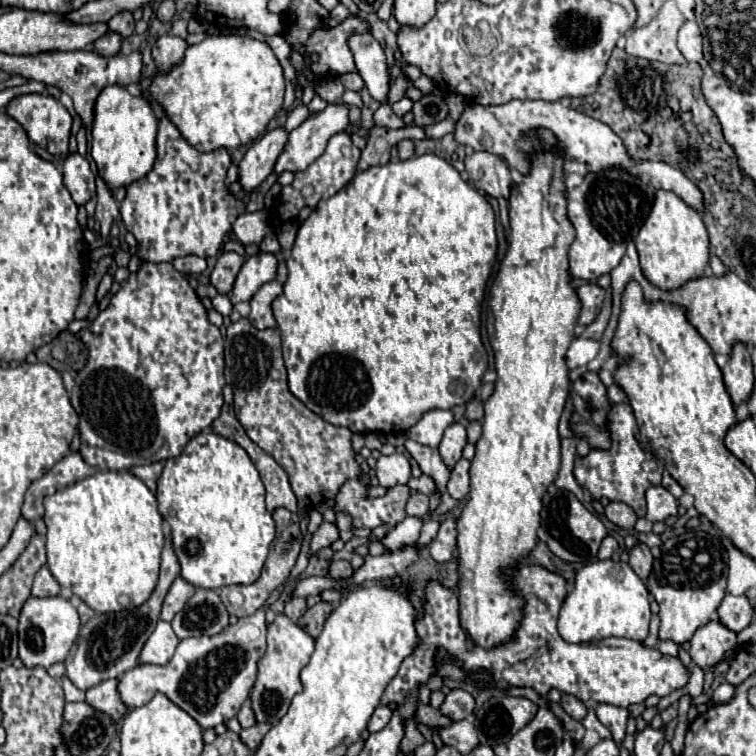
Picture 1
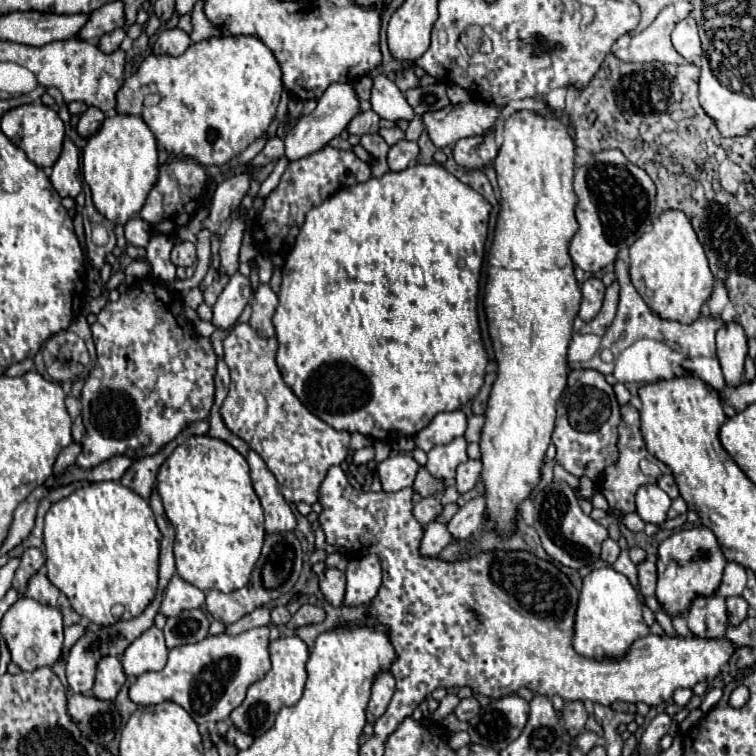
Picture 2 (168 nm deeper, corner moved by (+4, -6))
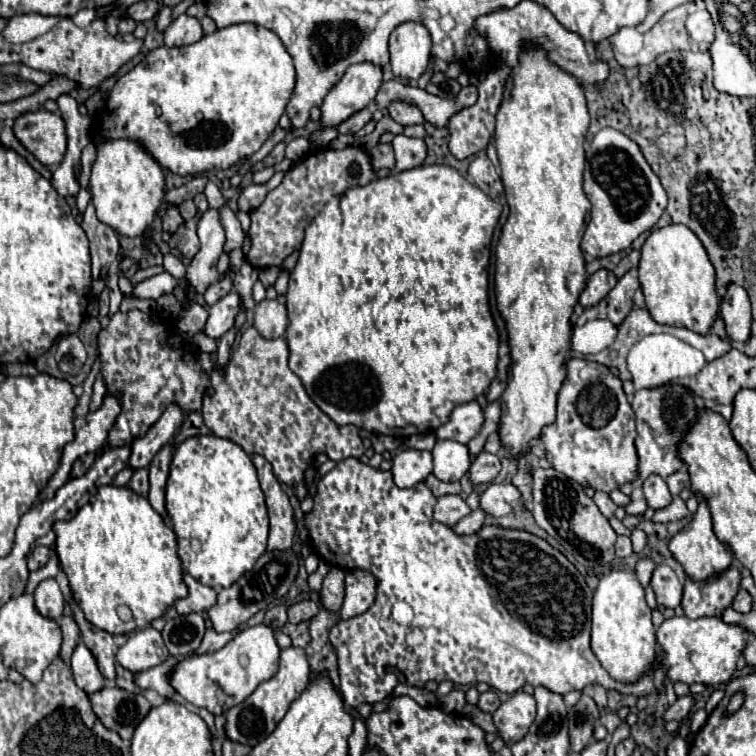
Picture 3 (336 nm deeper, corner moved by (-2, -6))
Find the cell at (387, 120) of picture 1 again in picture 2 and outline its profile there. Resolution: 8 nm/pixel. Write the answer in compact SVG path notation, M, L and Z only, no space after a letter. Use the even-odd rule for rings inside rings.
M369 110L369 112L359 112L351 122L349 122L349 132L351 134L359 134L359 136L363 136L363 134L369 134L369 132L379 132L379 116L373 112L373 110Z

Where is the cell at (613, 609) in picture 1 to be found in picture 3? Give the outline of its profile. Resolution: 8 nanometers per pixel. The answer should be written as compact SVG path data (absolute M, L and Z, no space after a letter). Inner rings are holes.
M611 570L599 580L593 596L593 630L591 648L601 666L617 682L637 682L651 670L657 660L657 638L651 622L651 608L645 602L645 590L637 582L635 572Z

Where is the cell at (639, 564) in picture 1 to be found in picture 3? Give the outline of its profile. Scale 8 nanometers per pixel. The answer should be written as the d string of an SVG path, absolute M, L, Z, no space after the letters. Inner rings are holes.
M661 564L655 568L653 578L651 578L651 588L657 594L657 604L665 608L675 608L681 604L681 594L683 594L683 584L677 580L675 572Z

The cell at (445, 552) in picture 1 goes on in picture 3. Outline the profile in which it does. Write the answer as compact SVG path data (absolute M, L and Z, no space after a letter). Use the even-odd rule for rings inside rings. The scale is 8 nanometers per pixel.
M491 484L481 494L481 508L493 516L505 516L513 510L513 502L523 506L521 492L513 484Z

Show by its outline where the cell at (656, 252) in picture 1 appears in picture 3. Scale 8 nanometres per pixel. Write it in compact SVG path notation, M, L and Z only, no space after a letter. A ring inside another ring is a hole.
M683 224L657 228L645 240L639 262L639 282L649 314L659 324L683 326L697 334L709 334L717 314L719 298L715 290L715 270L699 238Z

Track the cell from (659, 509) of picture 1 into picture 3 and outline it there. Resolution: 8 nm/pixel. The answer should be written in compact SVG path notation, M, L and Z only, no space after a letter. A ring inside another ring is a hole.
M651 474L645 482L643 482L643 492L645 492L645 498L647 498L647 504L655 510L659 508L665 508L669 502L671 502L671 494L669 494L669 488L665 484L665 480L657 474Z

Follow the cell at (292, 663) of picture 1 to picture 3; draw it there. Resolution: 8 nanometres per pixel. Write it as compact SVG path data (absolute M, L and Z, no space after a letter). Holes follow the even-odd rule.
M289 646L289 648L281 650L277 674L271 680L259 684L257 690L251 696L247 696L241 704L237 704L225 712L225 720L227 720L225 722L225 734L227 734L227 738L233 742L239 742L239 744L247 744L251 748L257 746L259 742L263 742L275 730L277 722L281 722L281 718L285 716L291 702L297 700L301 696L301 692L307 688L309 676L311 676L311 670L307 664L307 656L301 648Z

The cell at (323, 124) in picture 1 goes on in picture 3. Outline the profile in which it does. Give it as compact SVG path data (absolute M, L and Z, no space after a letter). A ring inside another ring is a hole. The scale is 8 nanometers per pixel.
M361 62L351 66L345 76L331 88L323 106L321 106L321 122L323 128L341 124L347 116L359 112L375 100L375 94L383 82L381 66L373 62Z

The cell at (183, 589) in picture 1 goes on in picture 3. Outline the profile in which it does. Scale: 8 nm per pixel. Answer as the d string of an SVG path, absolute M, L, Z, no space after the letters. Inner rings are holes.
M185 574L185 584L189 588L189 596L179 600L175 604L175 610L179 614L191 614L191 612L207 612L215 602L217 602L217 592L211 586L201 584L193 576Z

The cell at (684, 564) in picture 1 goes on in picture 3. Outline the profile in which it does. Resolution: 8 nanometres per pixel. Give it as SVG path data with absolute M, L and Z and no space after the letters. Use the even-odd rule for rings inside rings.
M699 500L699 508L693 514L693 520L689 524L685 524L669 542L669 550L673 552L675 560L683 566L685 574L691 576L693 580L705 580L707 576L713 576L717 572L721 572L723 568L731 566L733 562L733 554L729 550L727 544L723 544L715 532L713 532L713 524L711 524L711 514L709 514L709 506L707 500Z

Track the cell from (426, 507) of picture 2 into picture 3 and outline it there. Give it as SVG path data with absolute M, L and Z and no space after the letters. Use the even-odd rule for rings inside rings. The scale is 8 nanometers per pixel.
M443 496L437 500L437 504L433 508L433 518L441 524L455 526L469 512L471 512L471 508L465 504L465 500L461 496Z

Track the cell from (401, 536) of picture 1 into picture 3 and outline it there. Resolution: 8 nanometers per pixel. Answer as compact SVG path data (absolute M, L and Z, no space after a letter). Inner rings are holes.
M347 572L345 602L341 606L341 620L363 614L375 600L375 578L367 572Z

